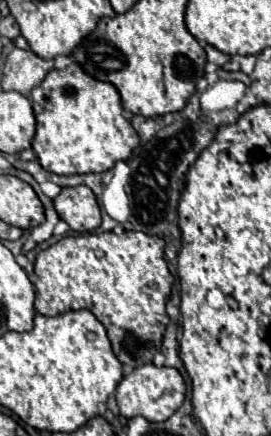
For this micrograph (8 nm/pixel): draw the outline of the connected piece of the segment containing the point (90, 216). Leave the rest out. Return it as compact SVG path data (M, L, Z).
M87 186L63 188L53 200L55 210L75 232L91 232L101 224L101 210L95 194Z

